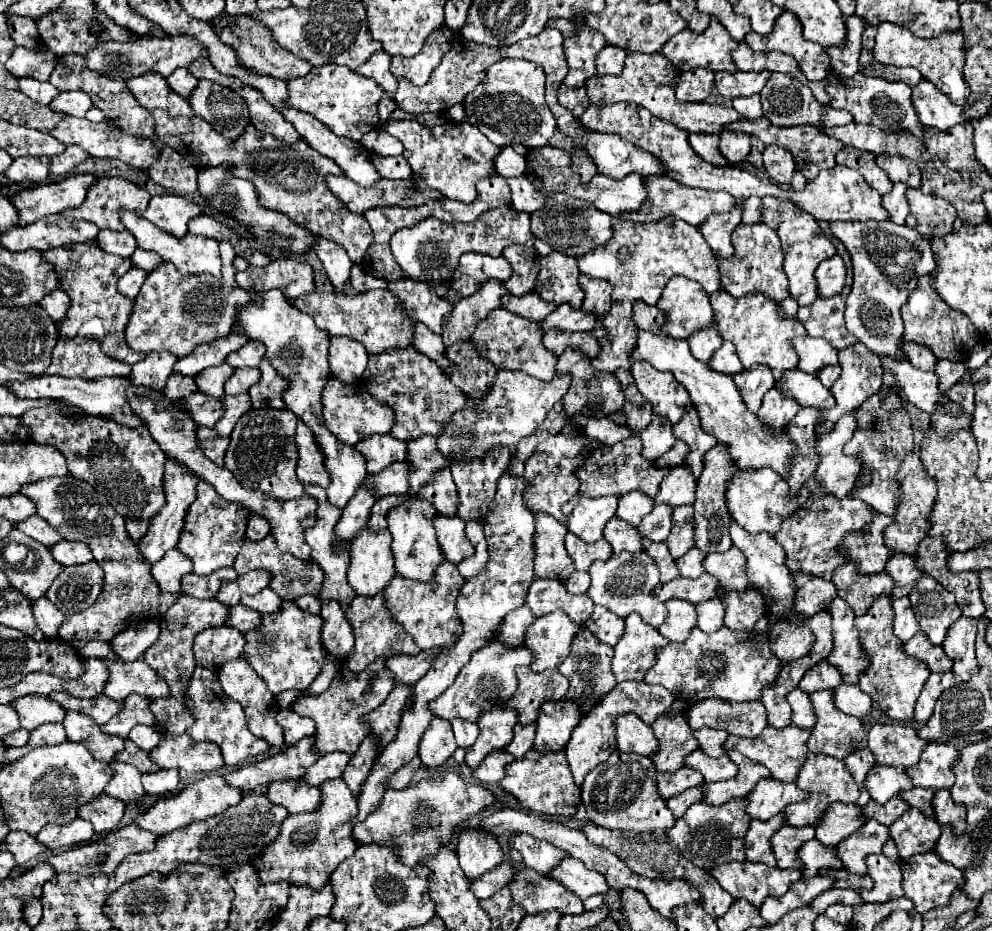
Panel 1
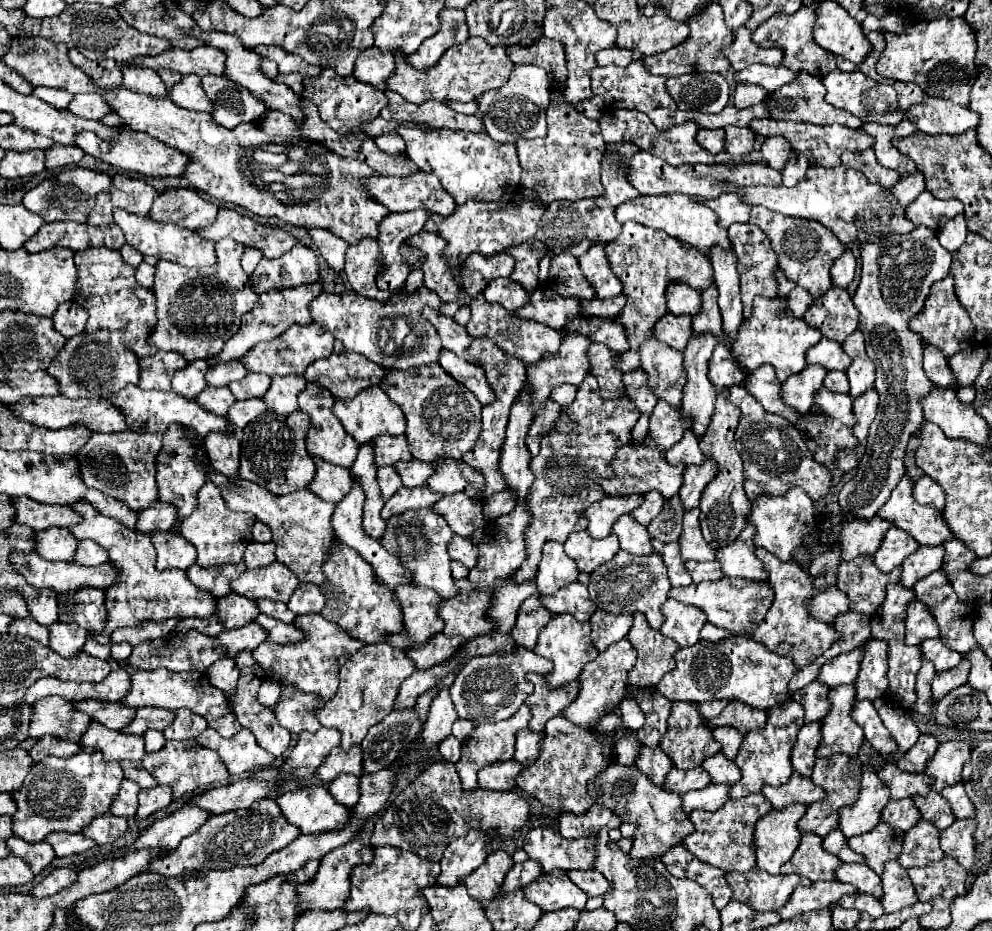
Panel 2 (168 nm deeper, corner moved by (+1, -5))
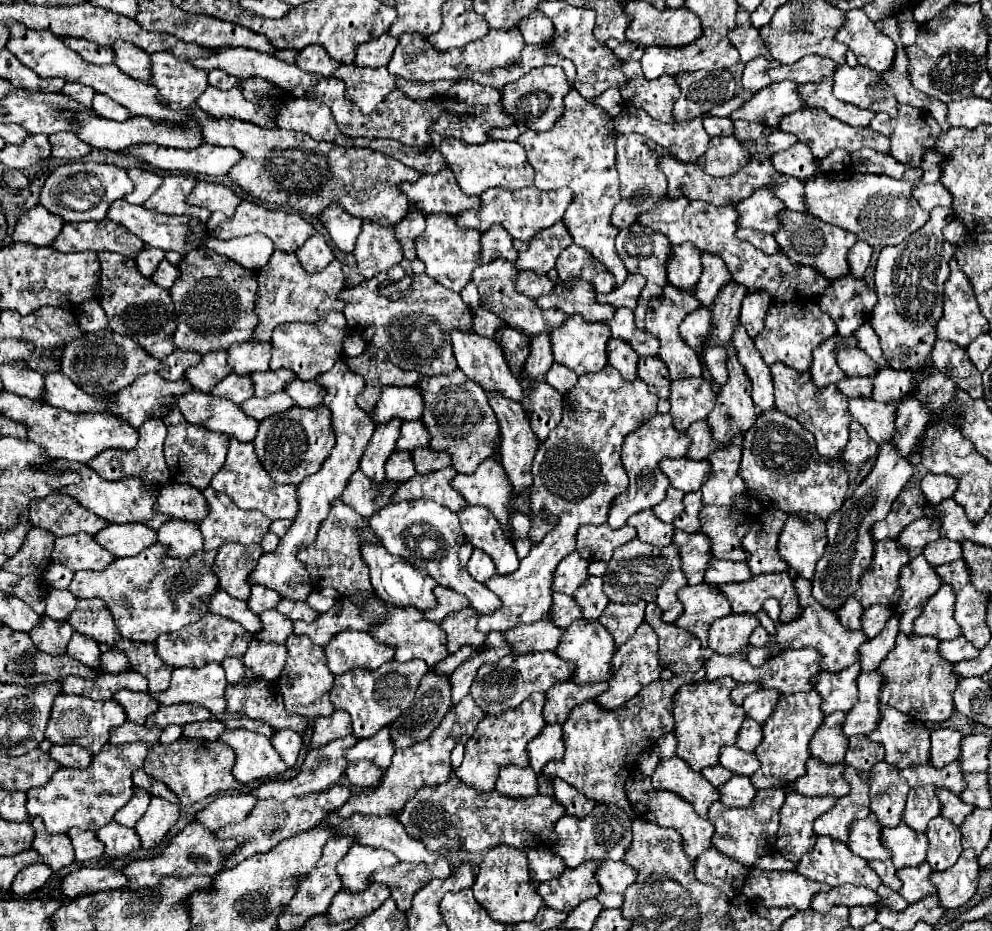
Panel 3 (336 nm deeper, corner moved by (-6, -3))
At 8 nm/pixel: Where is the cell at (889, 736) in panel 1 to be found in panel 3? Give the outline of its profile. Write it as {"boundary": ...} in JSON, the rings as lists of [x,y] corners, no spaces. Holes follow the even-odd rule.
{"boundary":[[[933,730],[931,732],[931,764],[935,768],[943,768],[961,754],[963,734],[959,730]]]}

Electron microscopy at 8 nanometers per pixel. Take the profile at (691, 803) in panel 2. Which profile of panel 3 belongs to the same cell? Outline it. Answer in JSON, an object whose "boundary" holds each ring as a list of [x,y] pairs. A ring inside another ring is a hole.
{"boundary":[[[733,776],[719,790],[721,790],[721,802],[725,806],[737,806],[737,808],[751,806],[757,796],[757,788],[753,786],[749,776]]]}

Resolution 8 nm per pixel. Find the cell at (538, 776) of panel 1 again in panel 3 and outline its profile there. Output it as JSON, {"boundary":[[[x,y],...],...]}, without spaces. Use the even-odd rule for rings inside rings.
{"boundary":[[[701,668],[699,672],[675,674],[671,680],[655,680],[619,710],[603,710],[595,700],[587,700],[585,704],[577,706],[575,710],[571,710],[569,720],[563,724],[565,756],[561,762],[549,762],[543,768],[543,774],[547,778],[563,778],[595,802],[615,804],[627,814],[635,814],[623,790],[627,776],[635,772],[639,752],[651,748],[661,734],[673,732],[675,718],[671,714],[671,706],[675,704],[673,698],[677,688],[687,682],[701,680],[703,676],[705,668]]]}

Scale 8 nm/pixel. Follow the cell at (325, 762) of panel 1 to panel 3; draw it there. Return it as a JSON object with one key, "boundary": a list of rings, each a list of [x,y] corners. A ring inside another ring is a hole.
{"boundary":[[[385,726],[371,738],[359,740],[353,748],[349,748],[347,762],[357,762],[357,760],[371,760],[383,770],[391,766],[391,756],[395,752],[395,746],[391,746],[391,726]]]}

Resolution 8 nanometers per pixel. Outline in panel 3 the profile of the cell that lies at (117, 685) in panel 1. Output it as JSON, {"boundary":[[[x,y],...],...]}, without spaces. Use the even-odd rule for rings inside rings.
{"boundary":[[[209,662],[207,666],[201,666],[201,668],[195,668],[195,666],[187,666],[187,668],[175,668],[173,670],[173,678],[171,678],[171,686],[165,690],[165,692],[159,692],[159,694],[151,694],[157,702],[161,704],[201,704],[205,708],[209,708],[215,718],[219,722],[223,722],[229,730],[235,730],[235,728],[245,728],[245,730],[251,730],[251,732],[259,732],[267,738],[271,738],[273,734],[273,728],[263,724],[263,722],[255,722],[251,718],[243,718],[243,712],[227,712],[227,700],[225,700],[225,686],[227,686],[227,680],[225,680],[225,670],[219,662]]]}

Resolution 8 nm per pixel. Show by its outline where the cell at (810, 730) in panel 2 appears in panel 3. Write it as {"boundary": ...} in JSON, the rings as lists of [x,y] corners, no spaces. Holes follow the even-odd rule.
{"boundary":[[[835,712],[825,718],[823,726],[815,732],[815,736],[811,740],[811,756],[819,758],[827,764],[845,760],[847,742],[849,742],[847,738],[843,738],[843,732],[841,732],[845,716],[847,716],[845,712]]]}

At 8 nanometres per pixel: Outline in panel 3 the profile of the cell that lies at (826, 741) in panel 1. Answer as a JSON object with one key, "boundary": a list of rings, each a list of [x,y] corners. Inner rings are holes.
{"boundary":[[[877,670],[861,672],[857,678],[859,684],[859,702],[849,710],[847,720],[843,724],[843,734],[847,738],[857,734],[871,734],[879,724],[879,692],[883,686],[883,674]]]}

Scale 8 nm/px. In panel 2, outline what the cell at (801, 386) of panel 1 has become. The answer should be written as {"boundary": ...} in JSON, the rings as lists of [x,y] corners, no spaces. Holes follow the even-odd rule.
{"boundary":[[[824,386],[816,392],[816,400],[814,400],[812,408],[824,412],[826,416],[830,416],[834,420],[840,420],[848,428],[856,422],[856,418],[852,414],[852,400],[850,400],[850,396],[848,394],[830,392]]]}

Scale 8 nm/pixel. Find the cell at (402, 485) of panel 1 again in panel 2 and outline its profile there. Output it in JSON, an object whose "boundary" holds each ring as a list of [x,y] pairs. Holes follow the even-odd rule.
{"boundary":[[[410,460],[410,462],[400,462],[396,464],[396,470],[402,478],[402,484],[406,488],[416,488],[416,486],[424,486],[426,480],[432,476],[434,466],[432,464],[424,464],[422,460]]]}

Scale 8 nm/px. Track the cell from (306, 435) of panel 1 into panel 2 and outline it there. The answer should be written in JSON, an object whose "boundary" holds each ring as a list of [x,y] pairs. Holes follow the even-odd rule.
{"boundary":[[[314,460],[314,464],[316,464],[316,476],[308,488],[326,502],[334,502],[334,504],[340,502],[352,486],[348,468],[324,464],[324,460]]]}

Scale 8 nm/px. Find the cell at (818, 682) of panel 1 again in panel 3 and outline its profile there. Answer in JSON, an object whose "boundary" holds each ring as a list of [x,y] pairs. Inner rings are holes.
{"boundary":[[[895,610],[893,616],[887,620],[885,630],[875,636],[873,640],[867,640],[859,652],[861,652],[861,670],[877,670],[883,658],[895,648],[895,638],[899,634],[899,612]]]}

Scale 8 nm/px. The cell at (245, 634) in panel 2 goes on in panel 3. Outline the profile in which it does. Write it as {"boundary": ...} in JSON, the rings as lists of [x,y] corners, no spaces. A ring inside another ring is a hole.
{"boundary":[[[277,610],[263,612],[261,622],[263,622],[263,630],[257,634],[257,638],[263,642],[285,644],[287,636],[293,632],[293,622],[287,616],[279,614]]]}

